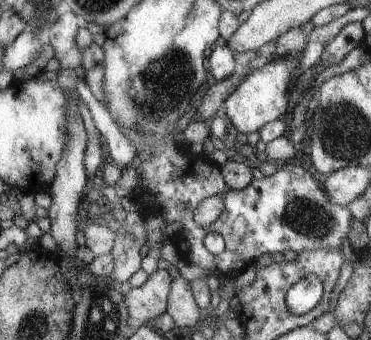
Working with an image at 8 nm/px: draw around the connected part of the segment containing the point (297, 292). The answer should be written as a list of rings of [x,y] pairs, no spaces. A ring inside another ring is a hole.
[[[308,273],[289,287],[285,293],[285,305],[291,314],[301,315],[313,309],[319,303],[321,295],[321,283],[314,273]]]

